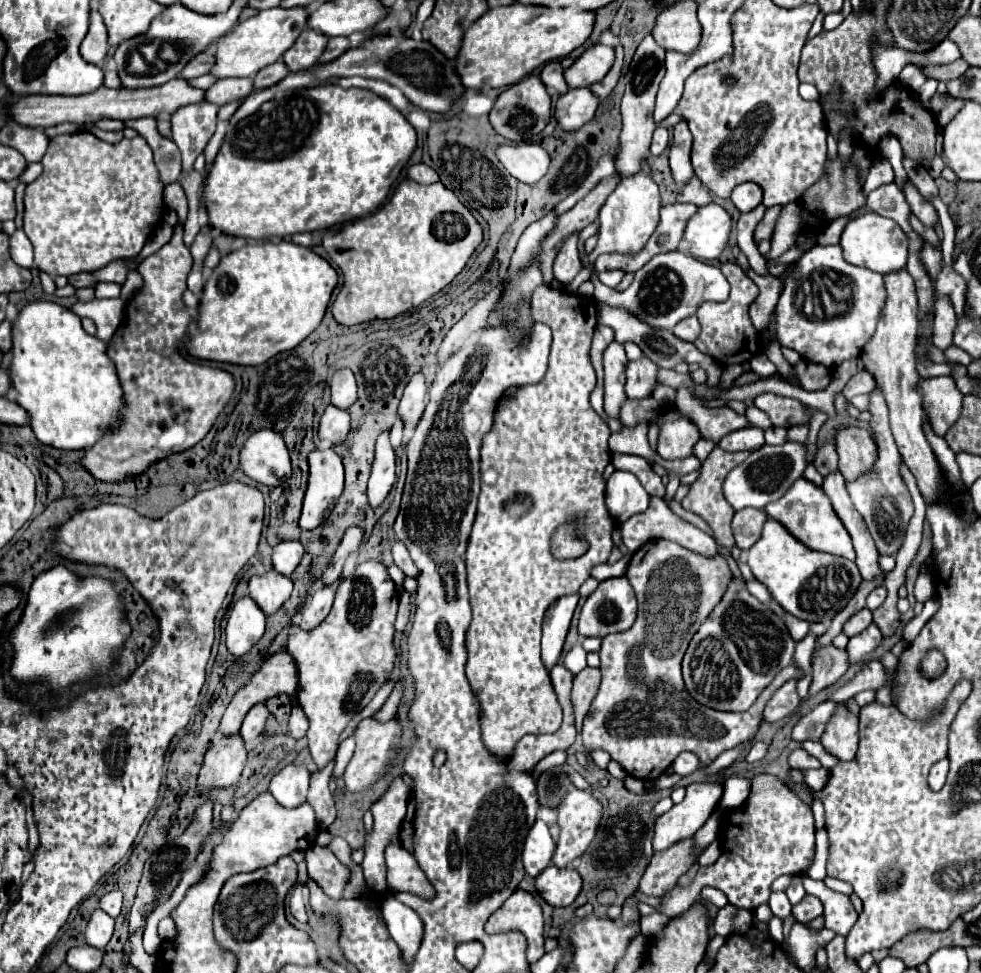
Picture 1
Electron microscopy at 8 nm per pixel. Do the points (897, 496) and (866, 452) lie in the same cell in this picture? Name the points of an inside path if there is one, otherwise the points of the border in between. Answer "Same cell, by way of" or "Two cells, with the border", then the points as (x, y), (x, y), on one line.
Two cells, with the border (846, 481), (853, 481), (863, 474), (868, 474), (872, 471), (873, 464), (877, 460), (877, 445), (869, 429)

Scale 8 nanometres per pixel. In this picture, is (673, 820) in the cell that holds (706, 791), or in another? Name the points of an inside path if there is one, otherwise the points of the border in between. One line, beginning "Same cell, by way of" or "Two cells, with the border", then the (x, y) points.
Same cell, by way of (691, 810)

